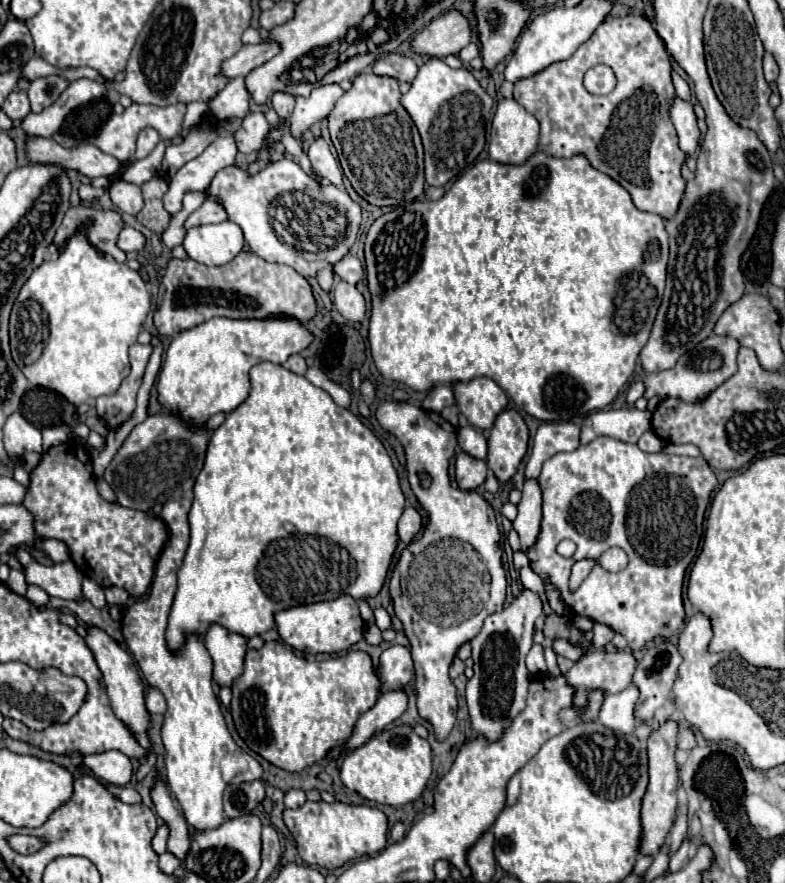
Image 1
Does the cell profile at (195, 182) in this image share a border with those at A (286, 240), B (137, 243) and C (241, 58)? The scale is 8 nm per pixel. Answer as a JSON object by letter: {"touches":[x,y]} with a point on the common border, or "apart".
{"A":{"touches":[216,173]},"B":"apart","C":"apart"}

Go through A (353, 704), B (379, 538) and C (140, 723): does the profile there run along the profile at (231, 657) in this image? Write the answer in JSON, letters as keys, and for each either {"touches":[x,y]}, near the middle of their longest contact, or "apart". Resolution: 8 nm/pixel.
{"A":{"touches":[242,669]},"B":{"touches":[226,628]},"C":"apart"}

